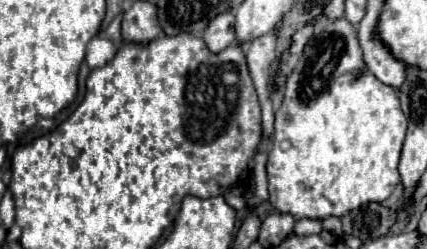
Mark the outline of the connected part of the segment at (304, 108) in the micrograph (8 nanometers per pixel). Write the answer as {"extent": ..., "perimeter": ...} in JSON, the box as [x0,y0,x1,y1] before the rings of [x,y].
{"extent":[267,18,407,220],"perimeter":[[[337,18],[331,20],[321,32],[317,32],[305,46],[299,64],[295,66],[295,70],[287,76],[285,82],[285,92],[283,92],[283,104],[281,108],[275,112],[275,132],[273,132],[273,146],[269,152],[269,160],[267,160],[267,178],[269,178],[269,202],[273,204],[275,210],[279,212],[289,212],[293,214],[297,220],[301,218],[319,218],[325,220],[329,216],[345,216],[345,212],[359,208],[361,204],[369,204],[369,200],[377,200],[383,202],[391,196],[391,192],[395,190],[395,186],[401,182],[397,164],[399,164],[399,156],[401,156],[401,146],[405,140],[405,132],[407,132],[407,118],[401,110],[401,102],[399,102],[399,94],[395,88],[379,82],[369,68],[363,62],[363,50],[359,46],[357,40],[357,30],[355,26],[347,20],[347,18]]]}

